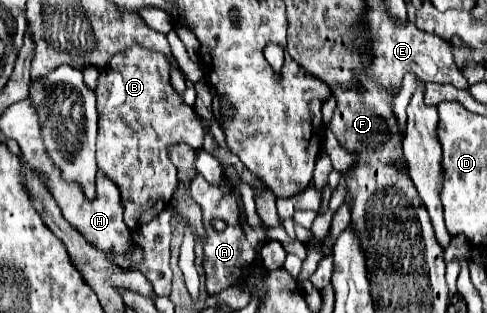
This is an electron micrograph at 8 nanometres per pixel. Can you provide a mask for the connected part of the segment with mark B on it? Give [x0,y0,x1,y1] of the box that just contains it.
[96,48,204,230]

